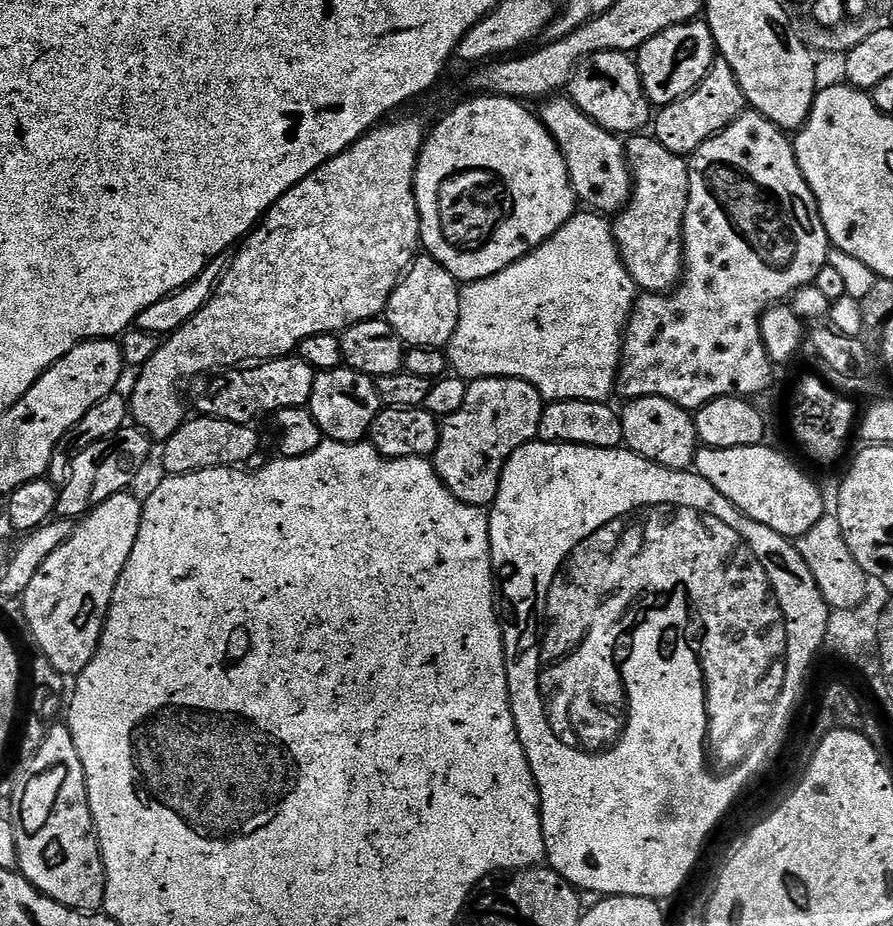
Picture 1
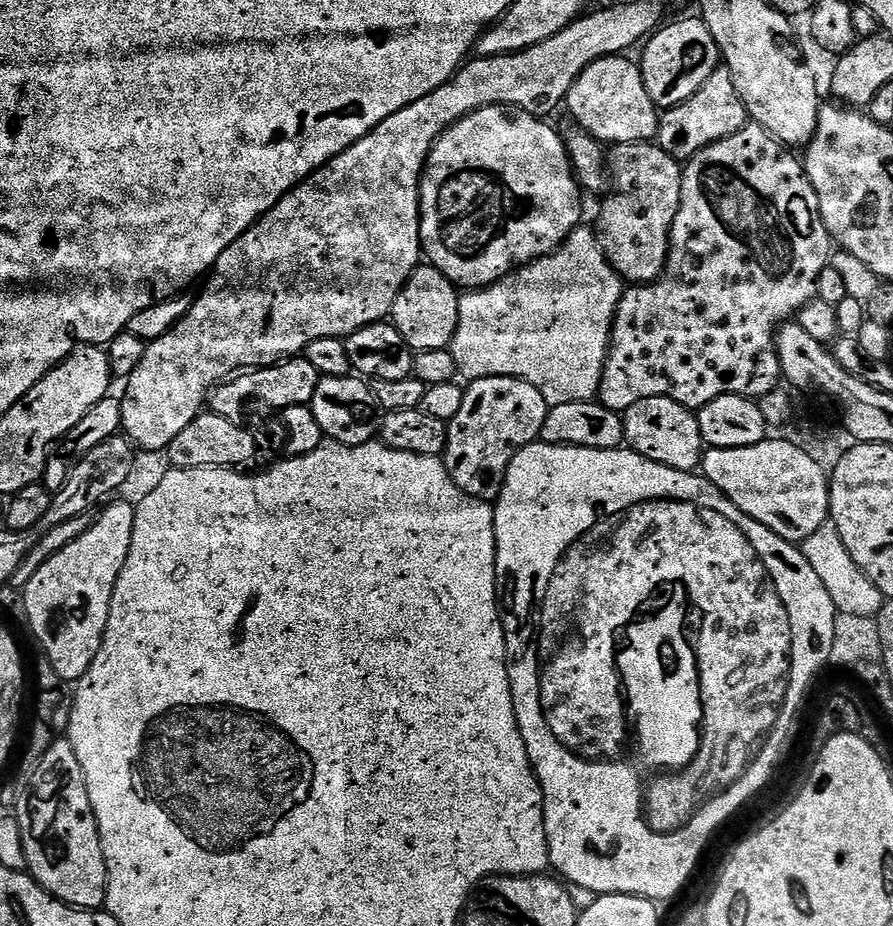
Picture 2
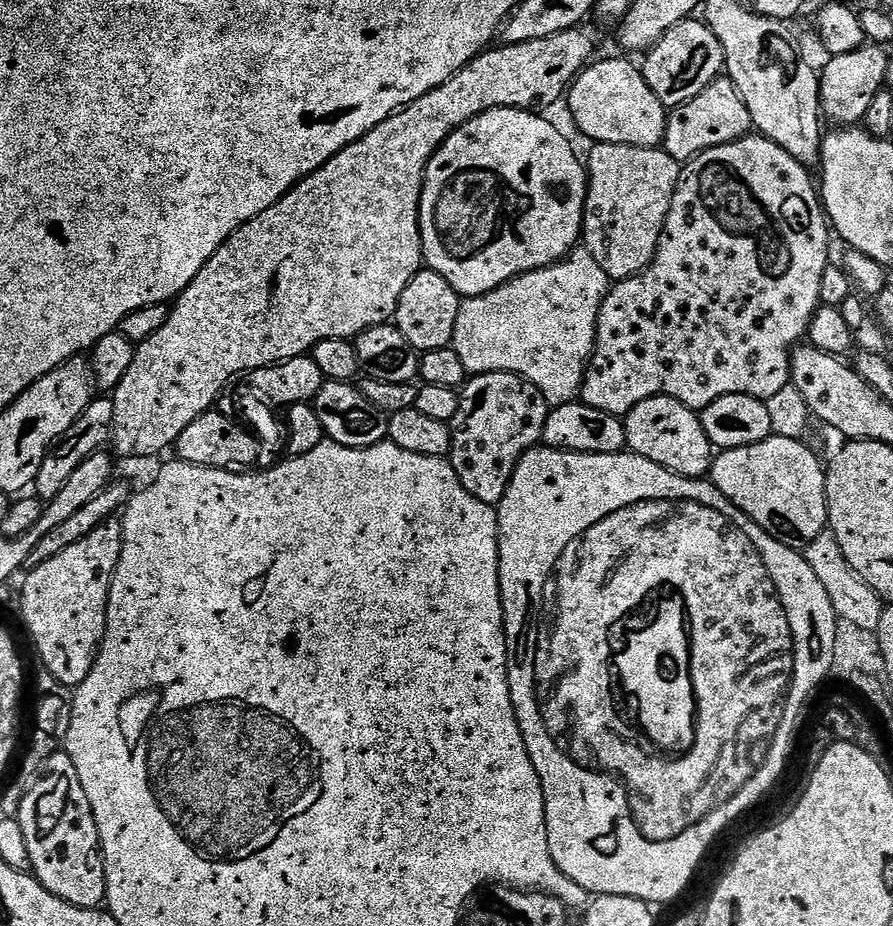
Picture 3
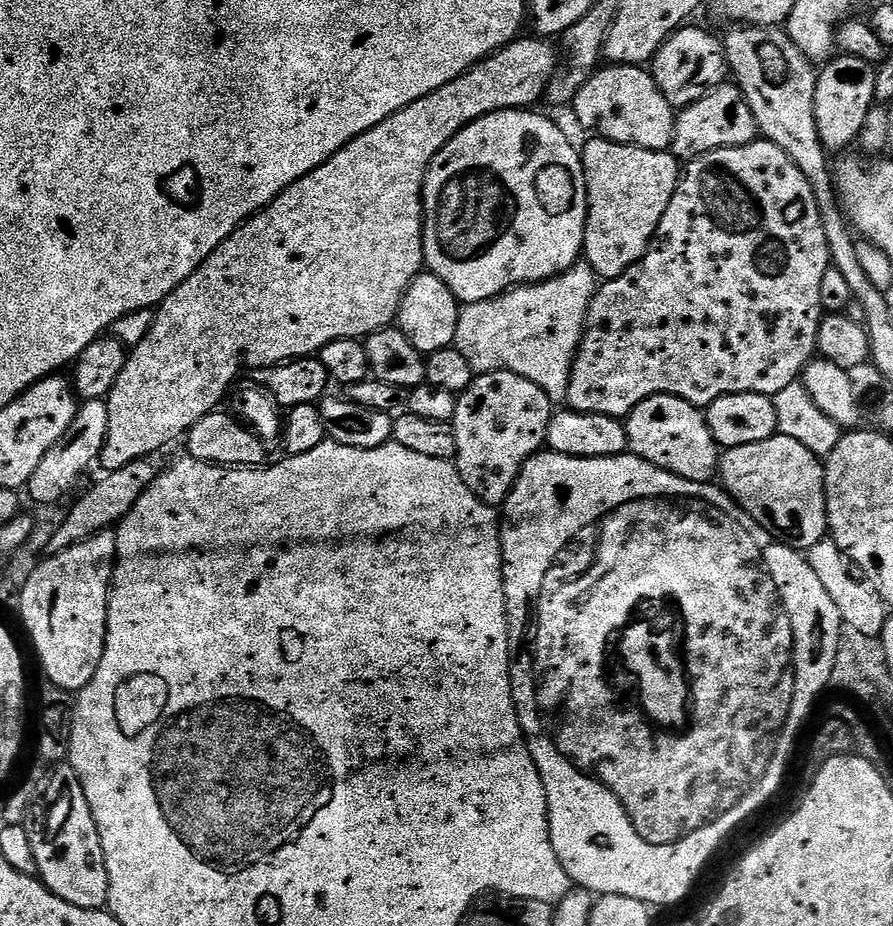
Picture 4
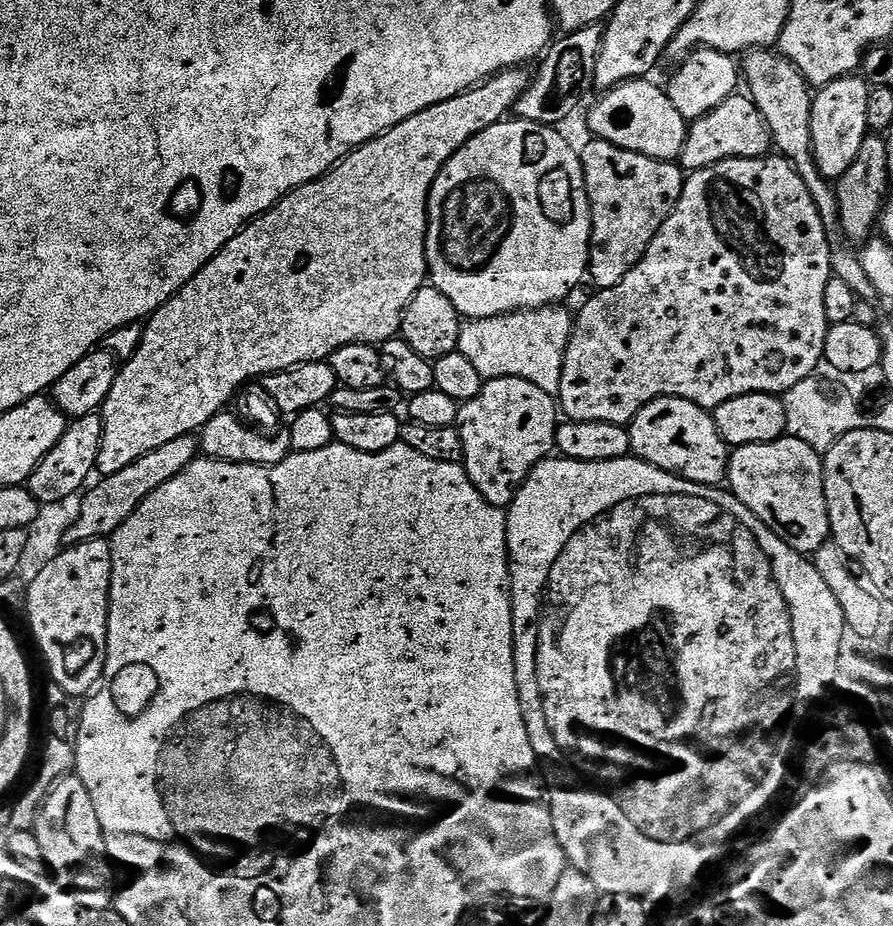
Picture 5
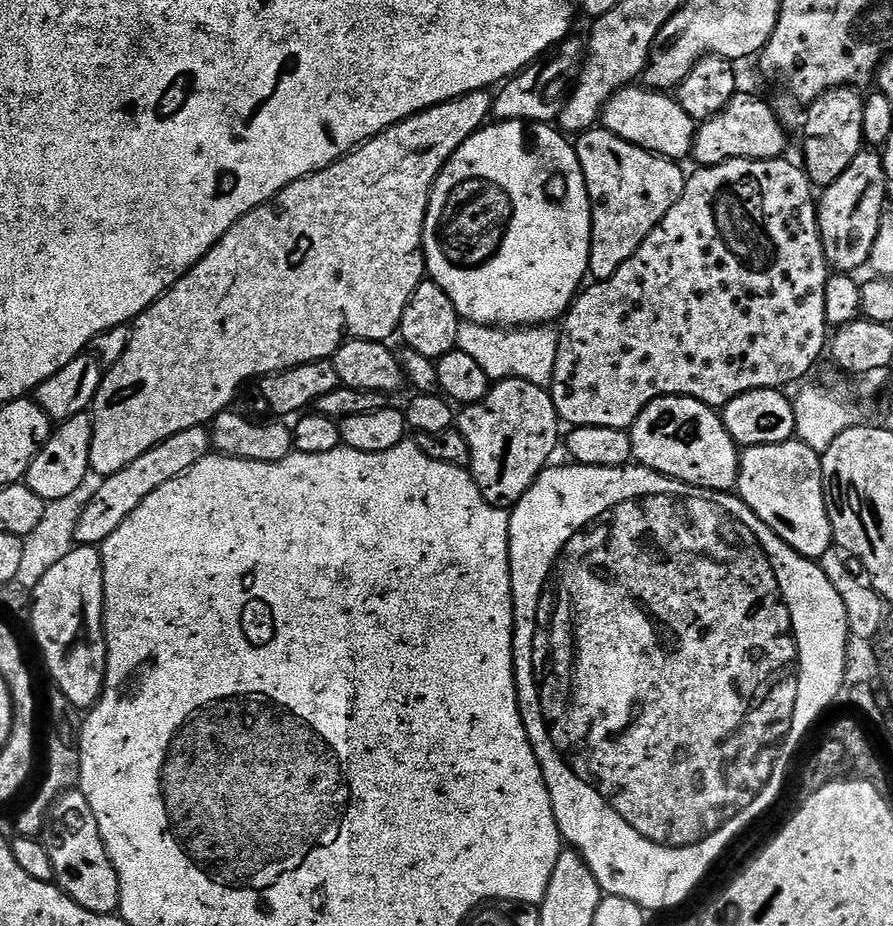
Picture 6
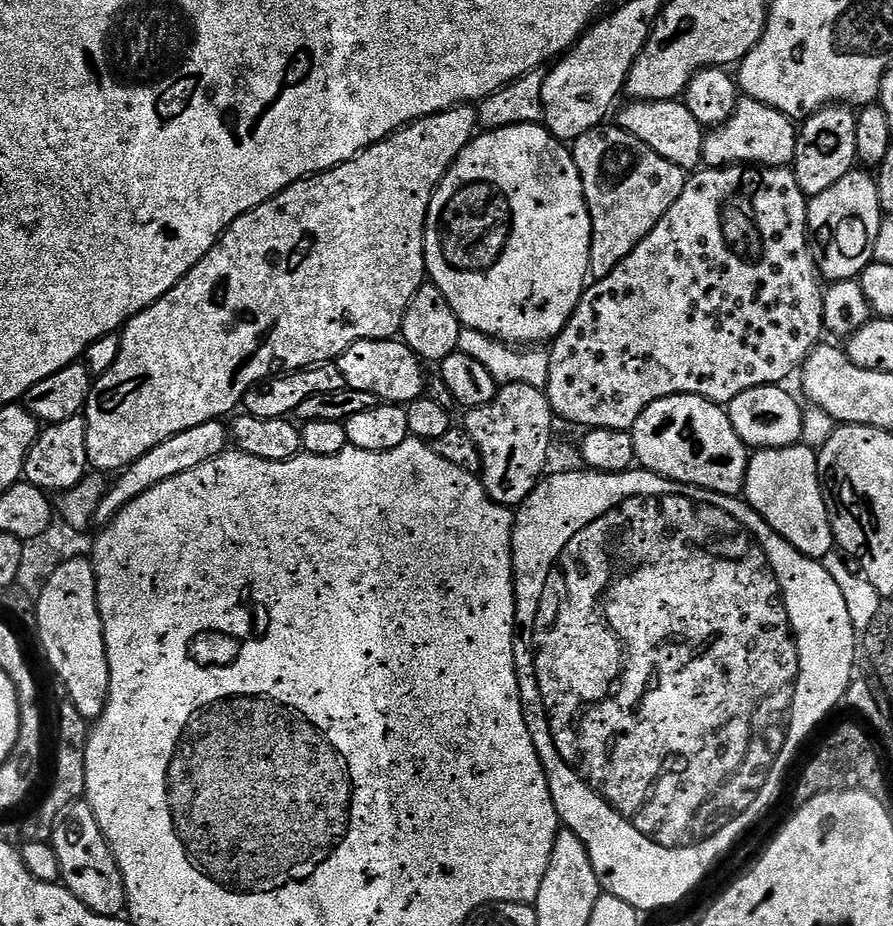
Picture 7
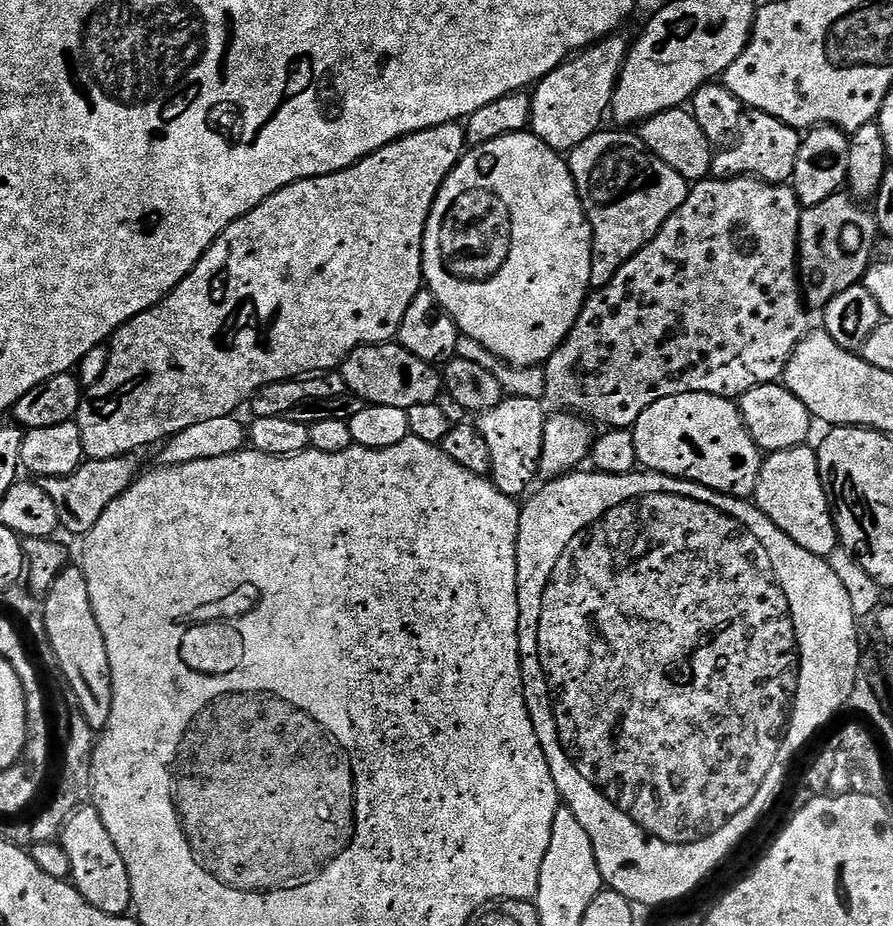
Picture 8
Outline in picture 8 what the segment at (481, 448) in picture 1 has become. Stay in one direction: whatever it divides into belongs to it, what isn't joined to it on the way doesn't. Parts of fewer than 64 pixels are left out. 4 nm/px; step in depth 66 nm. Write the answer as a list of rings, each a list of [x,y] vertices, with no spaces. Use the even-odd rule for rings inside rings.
[[[505,395],[498,406],[479,413],[478,427],[490,450],[490,479],[495,488],[502,490],[502,494],[520,498],[537,483],[546,419],[543,407],[545,405],[534,398]]]

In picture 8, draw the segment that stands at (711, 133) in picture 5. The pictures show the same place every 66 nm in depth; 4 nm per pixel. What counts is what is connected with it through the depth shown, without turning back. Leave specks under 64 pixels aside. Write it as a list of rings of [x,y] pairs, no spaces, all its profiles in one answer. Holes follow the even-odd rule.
[[[745,111],[739,136],[713,155],[711,175],[717,180],[731,180],[734,176],[754,176],[757,180],[765,180],[767,184],[791,181],[801,139],[801,133],[786,126],[786,122],[765,112]]]

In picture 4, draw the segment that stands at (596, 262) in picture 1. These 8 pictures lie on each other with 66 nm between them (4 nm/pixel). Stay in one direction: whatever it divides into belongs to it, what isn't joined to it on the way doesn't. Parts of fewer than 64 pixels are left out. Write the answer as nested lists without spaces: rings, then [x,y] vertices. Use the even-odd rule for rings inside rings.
[[[578,262],[553,280],[517,286],[494,300],[463,305],[460,310],[460,329],[454,346],[462,354],[462,358],[470,362],[473,370],[507,370],[522,378],[530,378],[534,386],[538,386],[552,399],[553,405],[563,405],[570,390],[570,374],[576,349],[580,346],[588,323],[588,307],[596,297],[597,287],[598,277],[594,269],[587,262]]]

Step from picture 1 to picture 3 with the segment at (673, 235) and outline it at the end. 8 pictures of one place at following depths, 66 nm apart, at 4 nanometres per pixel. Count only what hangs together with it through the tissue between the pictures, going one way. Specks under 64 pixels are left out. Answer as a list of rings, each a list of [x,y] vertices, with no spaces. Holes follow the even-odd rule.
[[[597,143],[591,147],[588,160],[586,156],[588,197],[582,244],[606,270],[609,281],[629,280],[644,271],[656,256],[682,168],[663,147]]]

